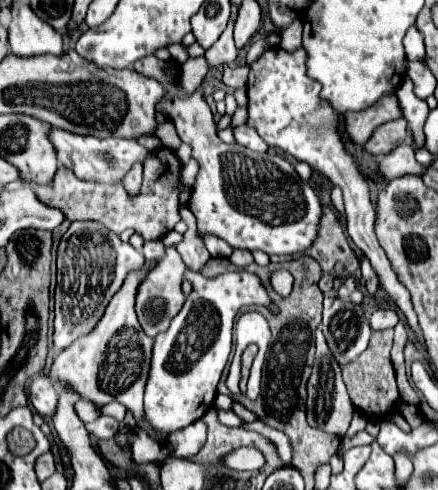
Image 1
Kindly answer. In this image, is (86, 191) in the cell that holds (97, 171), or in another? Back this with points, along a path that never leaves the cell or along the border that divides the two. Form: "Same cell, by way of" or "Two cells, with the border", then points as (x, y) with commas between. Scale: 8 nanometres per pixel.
Two cells, with the border (60, 166), (69, 168), (69, 171), (72, 171), (73, 175), (76, 175), (80, 180), (87, 180), (93, 183), (107, 185), (116, 185), (122, 183)

